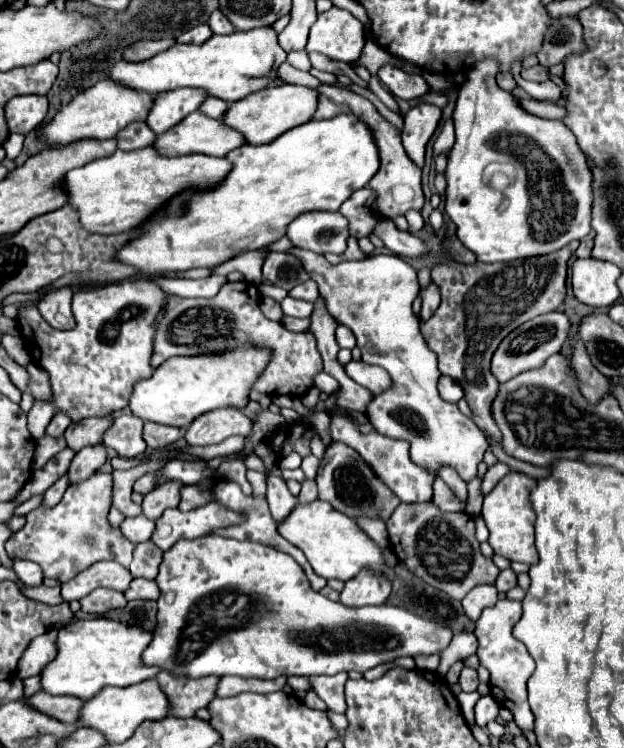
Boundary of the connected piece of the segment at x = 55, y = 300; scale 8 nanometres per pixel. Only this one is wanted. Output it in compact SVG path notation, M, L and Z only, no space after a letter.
M60 288L42 300L38 304L38 310L50 326L58 330L70 330L72 326L76 326L74 314L70 310L70 300L72 300L72 290Z

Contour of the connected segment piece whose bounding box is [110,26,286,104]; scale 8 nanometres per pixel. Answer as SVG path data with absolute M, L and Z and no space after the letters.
M258 28L252 32L234 32L230 36L212 36L198 46L174 44L172 48L158 52L156 56L142 62L116 60L110 68L110 80L124 84L126 88L156 94L176 88L202 88L208 96L220 98L224 102L236 102L250 92L268 86L268 80L276 78L276 68L286 60L286 52L278 44L274 30Z

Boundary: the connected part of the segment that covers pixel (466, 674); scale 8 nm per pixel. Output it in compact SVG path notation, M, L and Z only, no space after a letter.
M464 666L462 668L462 674L460 674L460 688L464 692L474 692L478 688L478 674L474 668L470 666Z

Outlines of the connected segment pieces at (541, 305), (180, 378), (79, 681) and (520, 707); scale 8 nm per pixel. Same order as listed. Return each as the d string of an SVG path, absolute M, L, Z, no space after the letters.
M448 236L440 240L440 262L432 268L432 280L440 288L442 302L420 330L428 340L428 346L438 354L440 372L462 386L464 400L472 410L476 426L500 440L500 432L496 432L496 424L492 424L492 416L488 412L488 404L492 404L492 396L498 392L498 380L490 370L492 356L504 336L508 336L514 328L540 314L558 310L566 296L566 262L580 242L574 240L546 256L496 264L456 262L446 244Z
M256 346L236 348L224 356L174 356L158 366L150 378L134 384L128 408L136 418L164 426L188 426L196 416L220 406L244 408L252 380L264 370L266 362L268 350Z
M74 620L72 624L58 628L56 656L40 672L40 686L52 696L76 696L80 700L88 700L88 696L94 696L104 686L132 686L154 678L158 668L144 668L140 664L140 654L150 640L152 632L128 628L128 624L120 624L116 620Z
M508 598L498 600L494 606L484 608L480 620L476 622L474 634L480 642L480 646L478 646L480 664L484 668L488 668L488 672L490 672L492 696L496 698L498 704L502 704L504 708L508 708L514 714L514 720L522 730L532 730L534 728L534 716L528 708L526 680L534 672L534 660L528 654L526 646L512 636L512 628L520 620L520 616L522 616L522 604L520 602L508 600Z

